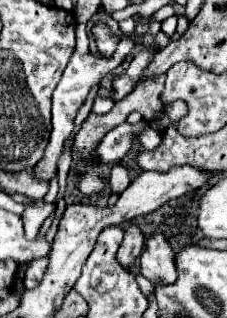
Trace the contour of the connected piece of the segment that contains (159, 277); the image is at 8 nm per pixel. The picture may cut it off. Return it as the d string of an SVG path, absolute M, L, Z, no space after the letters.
M156 230L148 242L146 248L140 256L140 272L152 284L156 286L158 282L172 284L176 278L176 268L174 268L174 256L176 252L172 250L166 234L162 230Z

